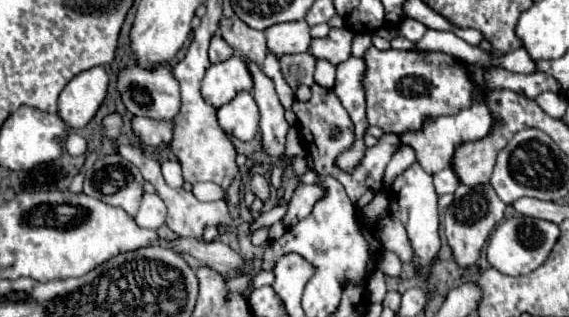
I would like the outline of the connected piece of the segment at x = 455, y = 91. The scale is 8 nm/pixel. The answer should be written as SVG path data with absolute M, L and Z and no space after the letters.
M374 46L364 54L366 60L366 104L368 104L368 124L382 128L386 134L404 134L422 130L422 124L436 120L438 116L452 116L464 108L472 106L472 94L476 90L474 80L462 60L456 60L444 52L422 52L422 50L376 50Z

